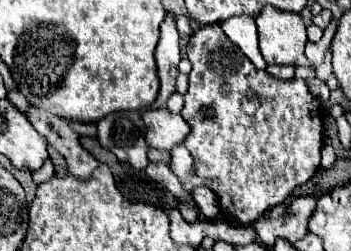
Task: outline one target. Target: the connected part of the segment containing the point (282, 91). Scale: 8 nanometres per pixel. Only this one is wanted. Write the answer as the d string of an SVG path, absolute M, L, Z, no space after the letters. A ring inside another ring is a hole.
M205 25L197 33L193 33L187 45L187 57L193 69L189 73L187 93L183 95L185 105L181 115L189 123L191 133L189 137L185 137L183 145L189 149L195 161L195 175L201 177L205 181L205 187L209 187L215 193L221 217L229 223L251 225L267 209L285 203L285 199L293 195L293 189L305 185L319 169L323 147L321 101L309 93L305 79L281 81L269 75L267 71L255 69L253 63L239 51L239 47L227 39L219 25ZM223 85L229 87L227 95L223 95L221 91ZM247 91L255 91L257 99L261 101L261 109L257 109L253 117L245 115L239 107L241 97Z

